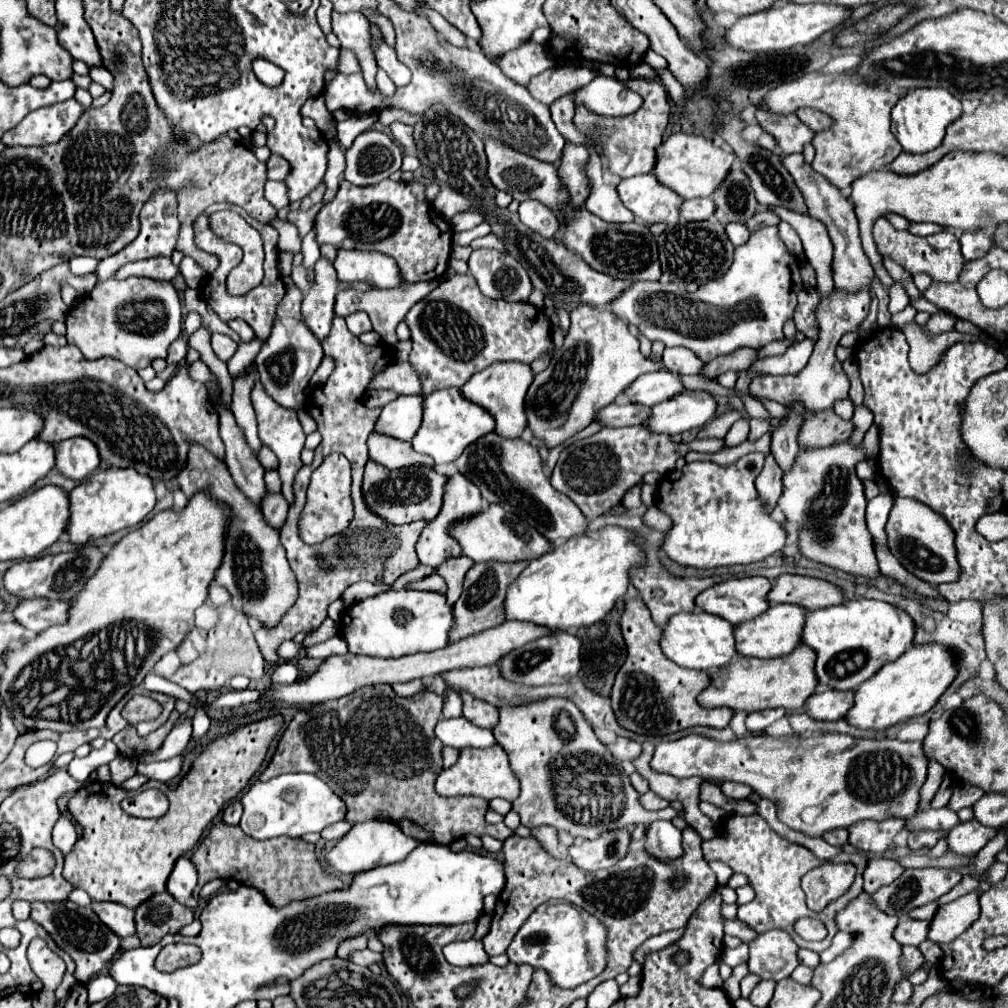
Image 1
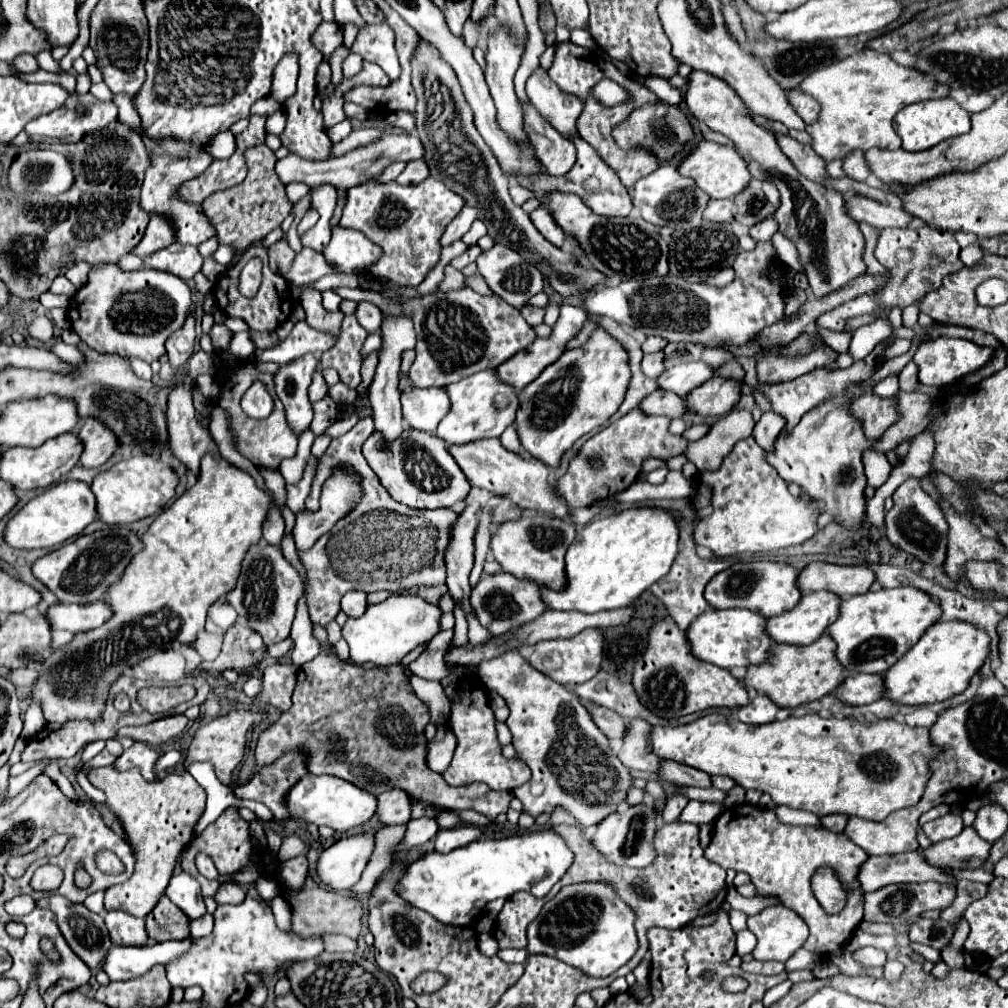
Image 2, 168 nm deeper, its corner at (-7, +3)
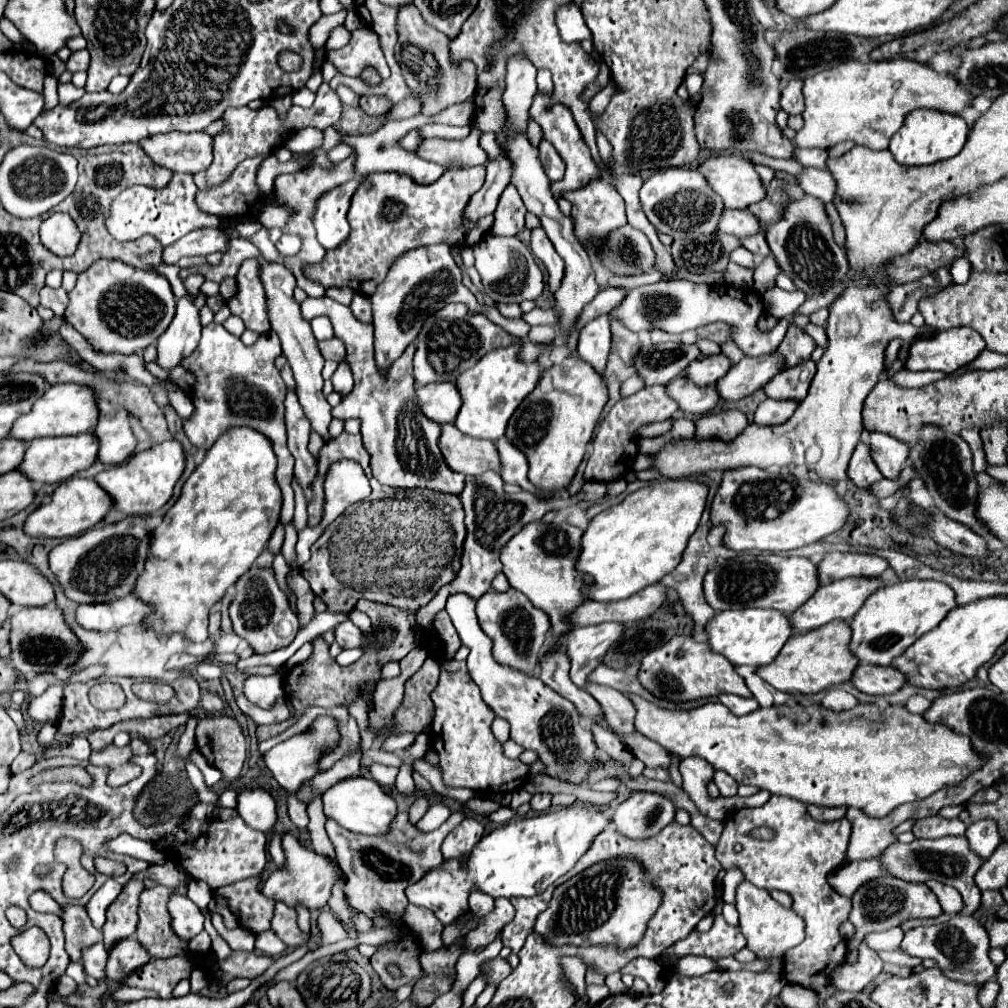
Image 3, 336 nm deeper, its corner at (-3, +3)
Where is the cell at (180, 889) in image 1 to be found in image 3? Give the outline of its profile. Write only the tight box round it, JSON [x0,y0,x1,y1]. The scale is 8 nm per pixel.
[168,895,204,941]

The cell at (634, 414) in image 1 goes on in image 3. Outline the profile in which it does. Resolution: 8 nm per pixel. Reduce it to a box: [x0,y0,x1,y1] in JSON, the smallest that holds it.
[668,377,722,415]

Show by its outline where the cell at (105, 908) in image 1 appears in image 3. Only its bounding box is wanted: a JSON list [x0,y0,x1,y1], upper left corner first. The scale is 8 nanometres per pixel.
[106,939,150,983]

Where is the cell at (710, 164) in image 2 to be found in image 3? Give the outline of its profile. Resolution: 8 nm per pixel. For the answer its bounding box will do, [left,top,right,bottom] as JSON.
[698,157,766,209]

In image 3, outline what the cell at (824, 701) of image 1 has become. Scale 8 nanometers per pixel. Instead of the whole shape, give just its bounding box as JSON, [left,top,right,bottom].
[852,663,908,695]

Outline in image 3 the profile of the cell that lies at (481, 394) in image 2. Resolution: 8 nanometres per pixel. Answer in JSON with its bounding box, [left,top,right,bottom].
[454,337,540,441]

